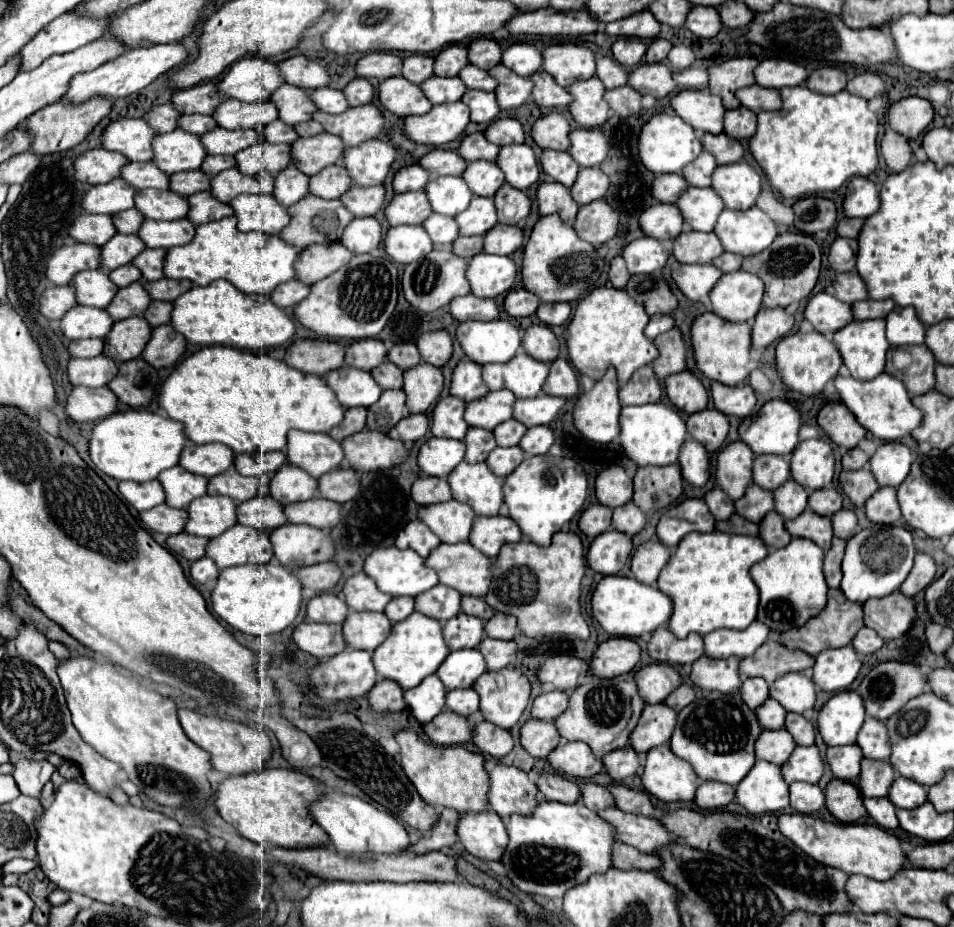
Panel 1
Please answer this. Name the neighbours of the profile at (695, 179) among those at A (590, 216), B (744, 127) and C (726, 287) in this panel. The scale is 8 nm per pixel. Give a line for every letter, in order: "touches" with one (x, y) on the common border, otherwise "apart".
A: apart
B: apart
C: apart

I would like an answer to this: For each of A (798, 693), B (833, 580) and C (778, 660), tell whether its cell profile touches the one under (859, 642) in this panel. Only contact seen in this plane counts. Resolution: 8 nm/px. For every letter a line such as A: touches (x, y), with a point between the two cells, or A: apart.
A: apart
B: apart
C: apart

